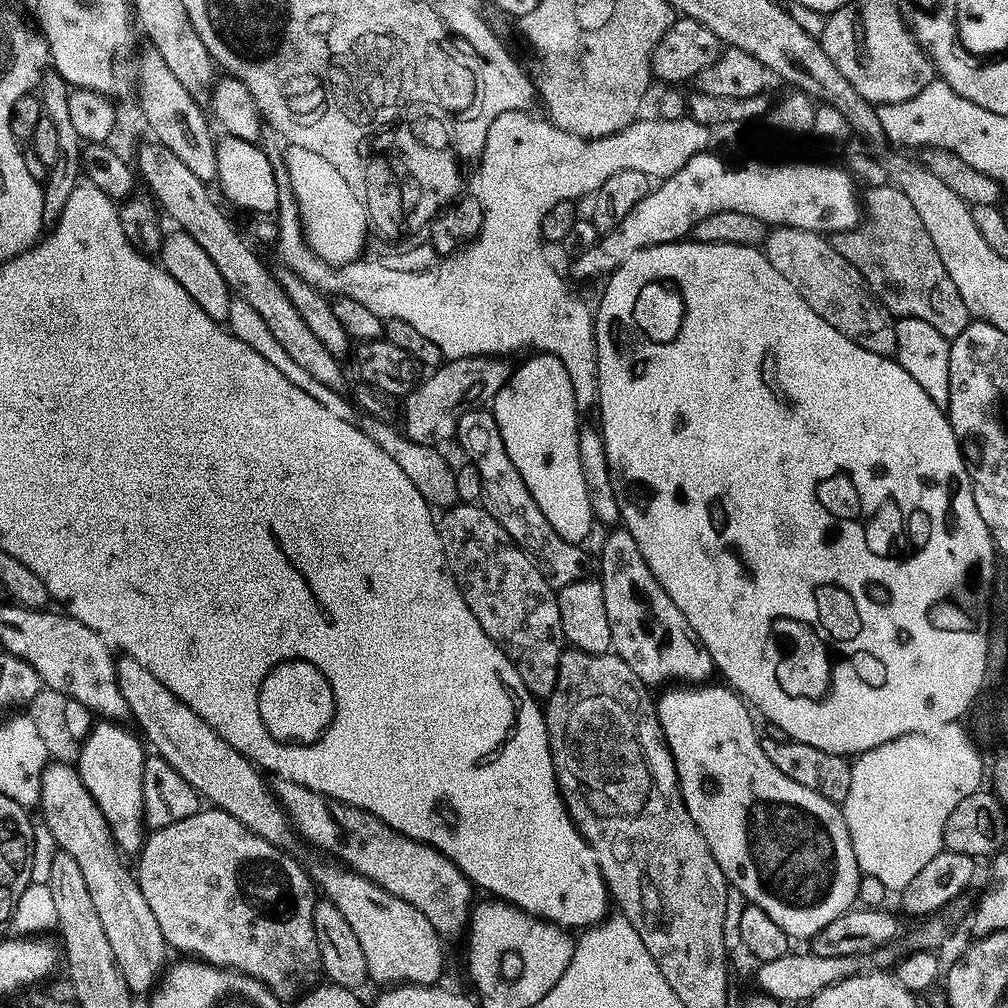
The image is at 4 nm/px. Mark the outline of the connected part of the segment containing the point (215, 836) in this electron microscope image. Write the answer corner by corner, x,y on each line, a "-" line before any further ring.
201,810
194,818
186,818
186,822
174,822
174,826
166,826
166,830
152,832
139,853
140,872
138,879
140,889
150,902
150,910
154,910
154,918
158,918
158,926
162,926
162,934
166,938
169,949
185,952
185,957
195,958
197,961
212,964
215,968
227,968
240,972
255,980
260,980
277,996
281,998
299,997
317,987
322,980
322,965
320,962
320,947
316,941
316,905
318,896
312,893
312,880
300,869
296,860
291,860
284,852
276,849
277,845
271,840
264,840
261,836
251,832
242,822
235,820
230,814
219,810

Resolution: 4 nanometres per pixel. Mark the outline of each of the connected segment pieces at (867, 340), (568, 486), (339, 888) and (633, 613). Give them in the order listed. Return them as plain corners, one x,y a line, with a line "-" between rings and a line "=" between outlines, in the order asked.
776,228
768,236
768,248
766,255
768,261
810,302
814,314
818,318
826,318
834,330
838,330
850,342
870,350
870,354
879,356
895,357
896,347
898,346
898,334
896,333
897,317
893,316
883,302
872,293
870,287
834,250
831,239
827,235
819,232
807,232
797,228
=
536,354
531,358
533,360
526,361
517,372
515,369
515,371
509,375
508,382
505,384
504,389
496,395
494,401
494,415
498,422
498,430
502,434
502,442
510,454
510,458
514,462
518,474
522,474
522,478
526,482
526,486
530,490
534,502
538,502
542,514
546,514
546,522
550,522
550,526
554,526
558,538
562,538
571,544
584,546
587,545
587,540
592,536
592,523
594,523
594,517
592,514
592,507
590,506
590,494
586,490
586,474
582,474
582,458
580,457
580,433
582,431
580,419
582,419
582,413
576,406
576,391
572,385
570,374
566,374
566,366
562,366
562,362
558,358
545,356
543,354
=
340,870
333,880
328,880
324,884
327,899
331,900
346,914
346,922
354,930
358,937
358,942
362,942
362,951
366,953
366,966
371,983
388,984
384,986
436,986
441,983
440,975
444,972
444,944
436,927
428,921
426,914
410,902
402,902
394,894
390,894
382,886
378,886
365,876
358,876
348,870
=
620,526
617,527
617,532
612,532
608,536
608,541
604,544
604,549
600,552
600,560
598,556
598,579
604,585
604,593
606,594
606,614
610,622
610,634
612,635
612,647
615,655
622,658
622,662
626,662
626,666
630,666
630,670
634,670
634,674
639,678
640,683
645,686
651,684
668,684
664,686
680,685
680,686
704,686
709,683
708,680
717,671
716,663
712,661
712,656
709,652
705,652
704,645
696,639
696,634
693,632
690,622
682,614
682,610
678,610
678,606
674,606
674,602
670,598
670,594
666,594
666,590
658,582
658,578
654,578
654,574
650,570
650,566
646,562
646,558
642,558
642,550
638,550
638,542
634,542
634,534
630,534
628,529

